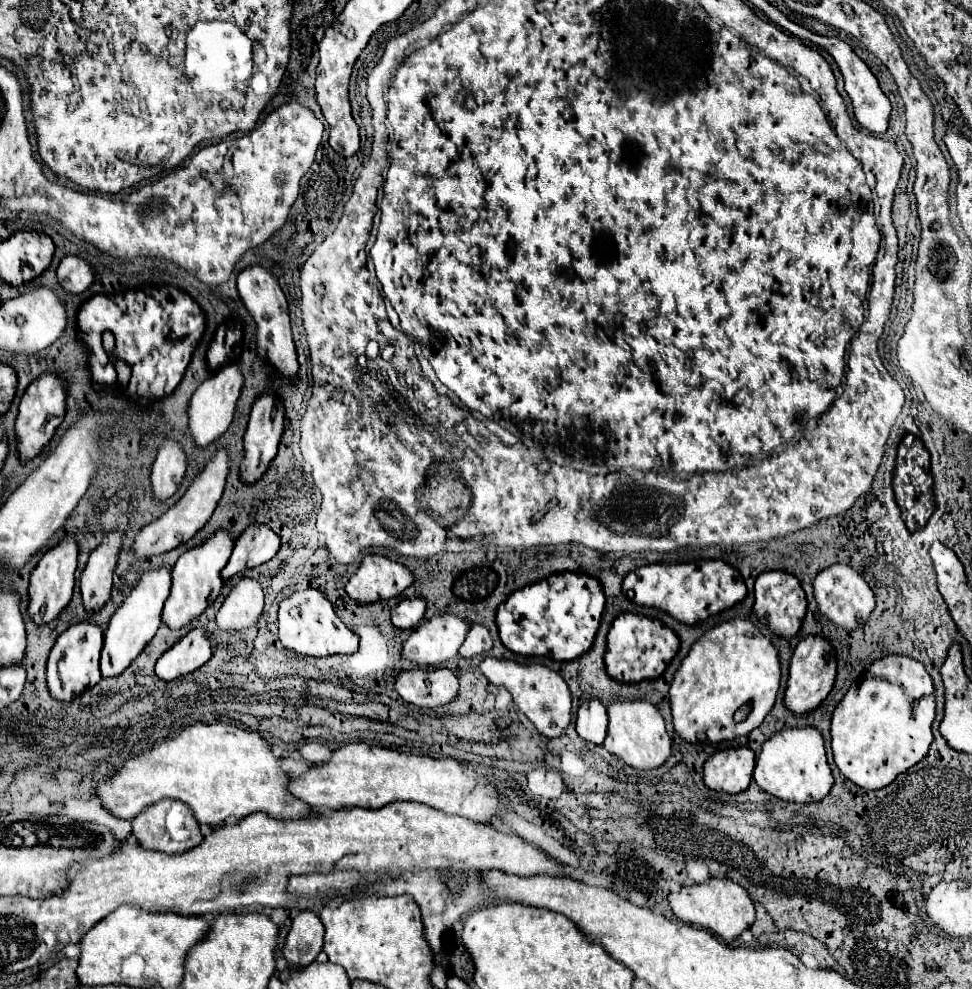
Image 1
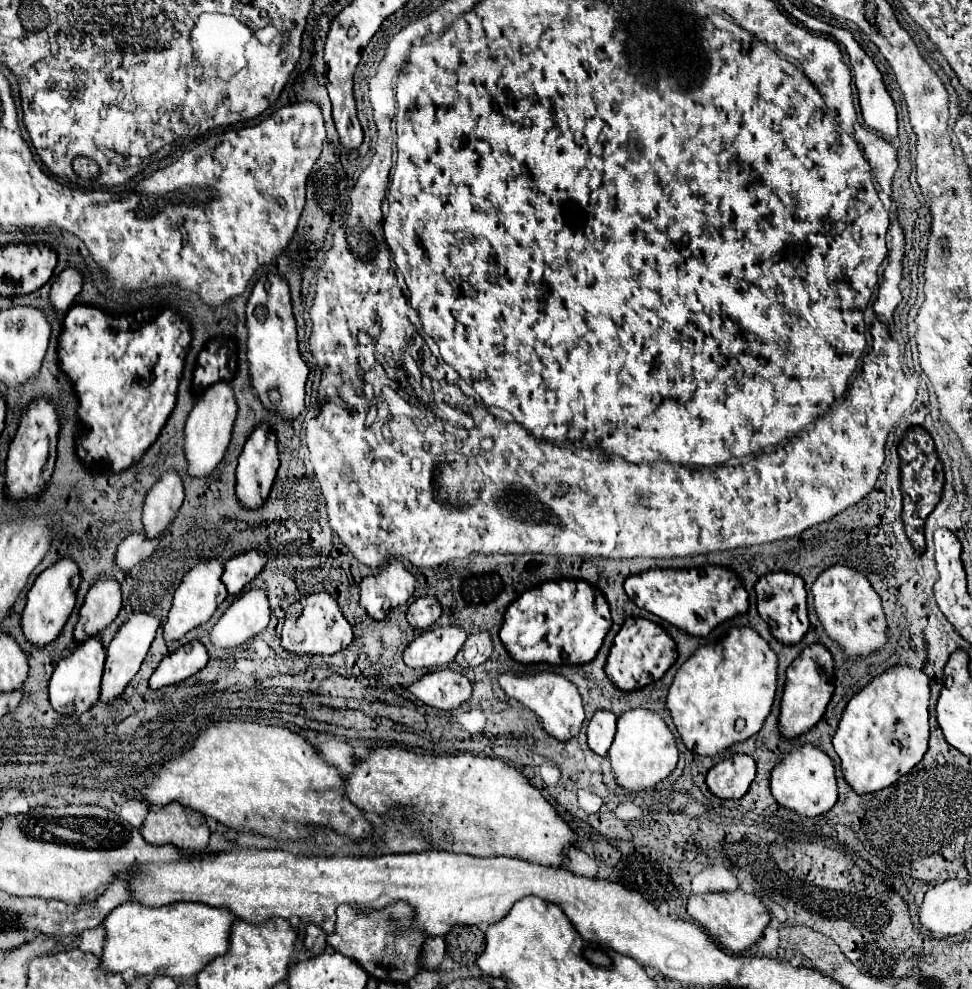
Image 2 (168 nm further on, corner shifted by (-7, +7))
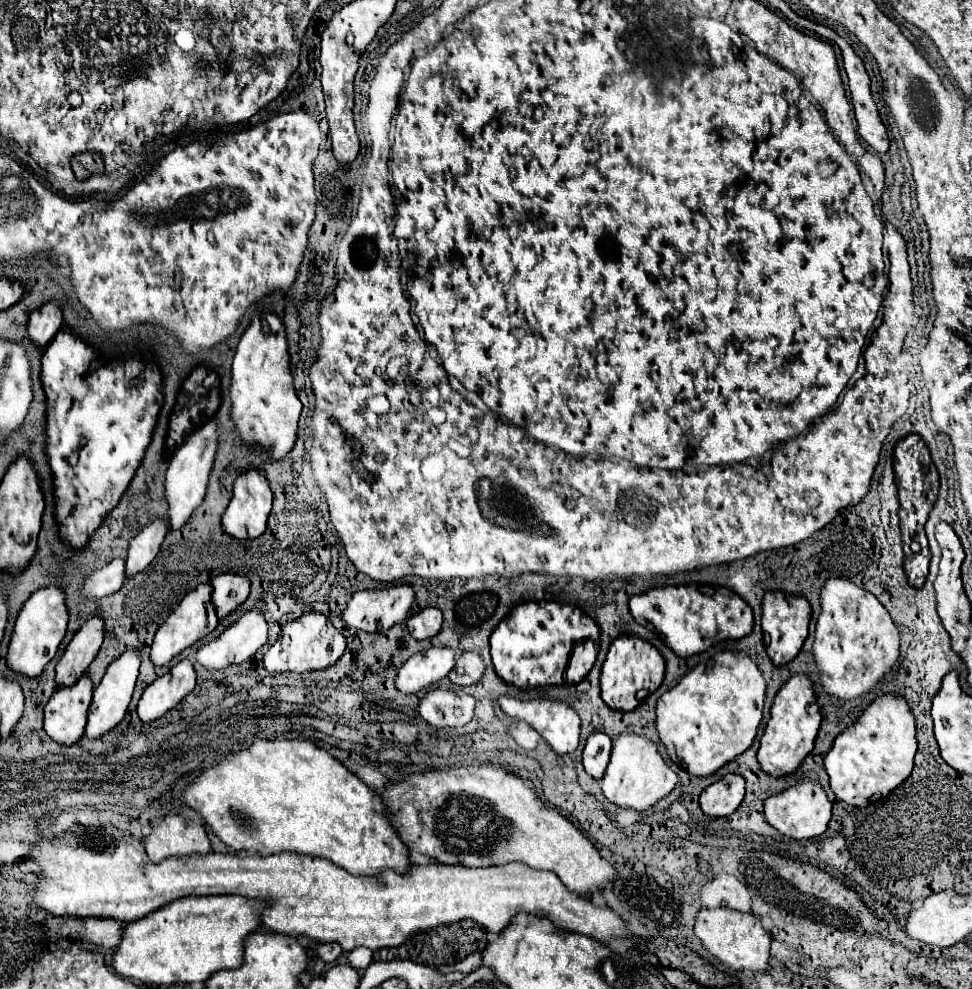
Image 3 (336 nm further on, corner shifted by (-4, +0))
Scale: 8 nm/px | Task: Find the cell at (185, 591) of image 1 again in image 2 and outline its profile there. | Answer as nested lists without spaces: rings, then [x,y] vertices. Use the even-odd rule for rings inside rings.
[[[212,559],[212,561],[200,561],[186,577],[184,581],[180,583],[180,587],[176,589],[174,593],[174,601],[172,601],[172,607],[168,611],[168,617],[166,617],[166,623],[162,627],[162,633],[164,633],[164,639],[166,641],[176,641],[176,639],[182,639],[188,631],[196,629],[198,625],[204,625],[206,621],[210,621],[210,617],[214,615],[214,611],[218,609],[218,605],[226,599],[226,587],[224,583],[220,581],[222,577],[222,571],[224,571],[224,565],[222,561],[218,559]]]

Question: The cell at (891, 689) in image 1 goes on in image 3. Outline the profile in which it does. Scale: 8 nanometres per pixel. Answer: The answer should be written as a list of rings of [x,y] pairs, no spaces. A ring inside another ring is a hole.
[[[883,694],[835,738],[833,748],[825,756],[831,790],[835,792],[837,800],[861,808],[865,802],[871,802],[873,796],[889,794],[905,778],[909,778],[915,752],[915,716],[909,702],[899,694]]]

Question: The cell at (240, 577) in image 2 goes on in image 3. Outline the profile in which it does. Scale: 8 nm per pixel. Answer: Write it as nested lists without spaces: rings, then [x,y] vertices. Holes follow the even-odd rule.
[[[221,574],[213,582],[213,604],[217,608],[217,616],[223,618],[233,612],[239,604],[249,596],[249,578],[237,574]]]

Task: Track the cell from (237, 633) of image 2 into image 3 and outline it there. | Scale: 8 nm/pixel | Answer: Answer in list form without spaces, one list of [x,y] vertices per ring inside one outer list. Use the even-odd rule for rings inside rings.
[[[259,610],[245,612],[235,624],[225,628],[215,640],[197,650],[197,662],[207,670],[223,670],[255,656],[267,642],[267,622]]]

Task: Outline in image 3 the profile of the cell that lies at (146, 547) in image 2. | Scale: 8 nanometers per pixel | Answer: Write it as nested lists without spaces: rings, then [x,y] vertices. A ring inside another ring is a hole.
[[[113,558],[105,568],[95,570],[87,580],[81,590],[83,596],[87,598],[103,598],[113,592],[117,592],[123,582],[125,582],[125,558]]]

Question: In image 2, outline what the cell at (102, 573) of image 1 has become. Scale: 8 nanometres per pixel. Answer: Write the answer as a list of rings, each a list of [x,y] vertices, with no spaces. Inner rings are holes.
[[[98,579],[88,591],[74,629],[74,643],[84,643],[92,635],[100,635],[118,615],[122,607],[120,585],[114,579]]]

